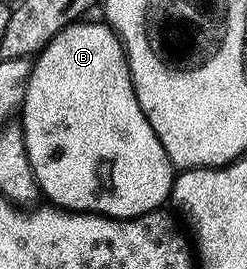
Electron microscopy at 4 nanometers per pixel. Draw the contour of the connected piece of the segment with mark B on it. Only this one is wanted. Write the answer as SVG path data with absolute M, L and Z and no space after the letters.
M81 20L67 26L65 30L58 32L50 39L39 54L35 55L32 70L28 74L28 87L22 103L22 115L24 114L22 125L26 140L26 152L30 156L30 164L34 168L36 185L39 186L41 195L51 205L59 206L62 210L82 210L89 214L105 214L107 218L137 218L151 210L161 209L169 201L172 193L174 167L168 158L166 148L162 148L154 128L150 128L150 120L144 115L138 104L138 96L132 87L128 58L124 54L124 46L120 42L120 38L112 31L111 26L103 21L88 21Z

